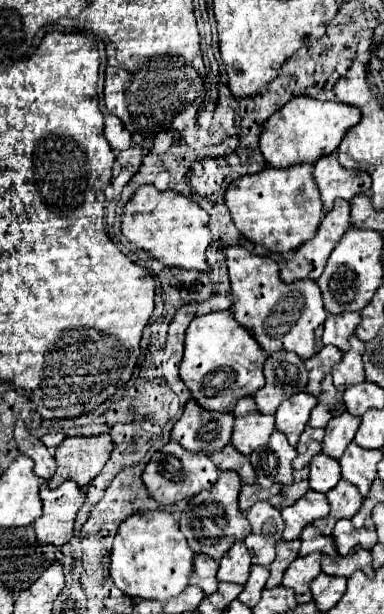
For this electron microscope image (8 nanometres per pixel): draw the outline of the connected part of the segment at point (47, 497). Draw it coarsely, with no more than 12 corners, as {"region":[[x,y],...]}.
{"region":[[72,480],[40,486],[44,514],[34,522],[38,540],[66,544],[86,502],[88,486]]}

